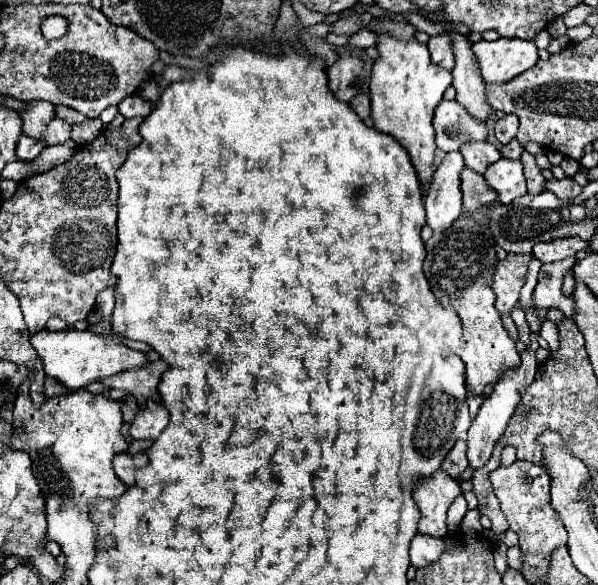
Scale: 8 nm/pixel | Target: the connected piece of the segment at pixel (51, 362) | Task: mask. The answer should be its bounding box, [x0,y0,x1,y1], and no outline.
[30,329,148,389]

